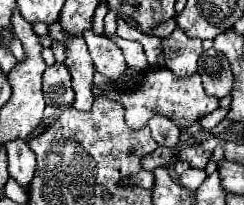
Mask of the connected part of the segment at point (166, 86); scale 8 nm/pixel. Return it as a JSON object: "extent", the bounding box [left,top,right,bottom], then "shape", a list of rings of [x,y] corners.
{"extent":[93,69,219,129],"shape":[[[153,69],[147,71],[141,79],[141,87],[135,89],[125,89],[125,91],[99,91],[97,87],[93,87],[93,95],[107,95],[111,99],[117,99],[123,103],[125,107],[125,121],[131,129],[141,129],[147,125],[151,113],[163,113],[167,117],[173,117],[173,121],[179,127],[187,127],[191,123],[195,123],[199,117],[219,109],[219,99],[211,97],[203,91],[201,85],[201,77],[193,75],[187,79],[177,79],[169,69]]]}

